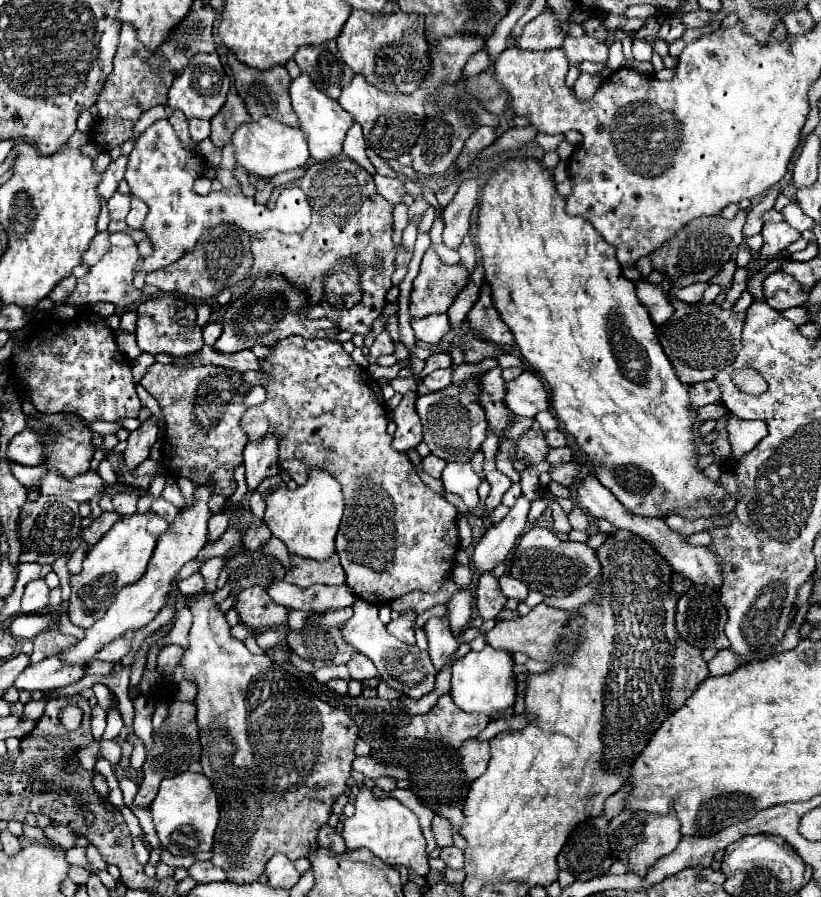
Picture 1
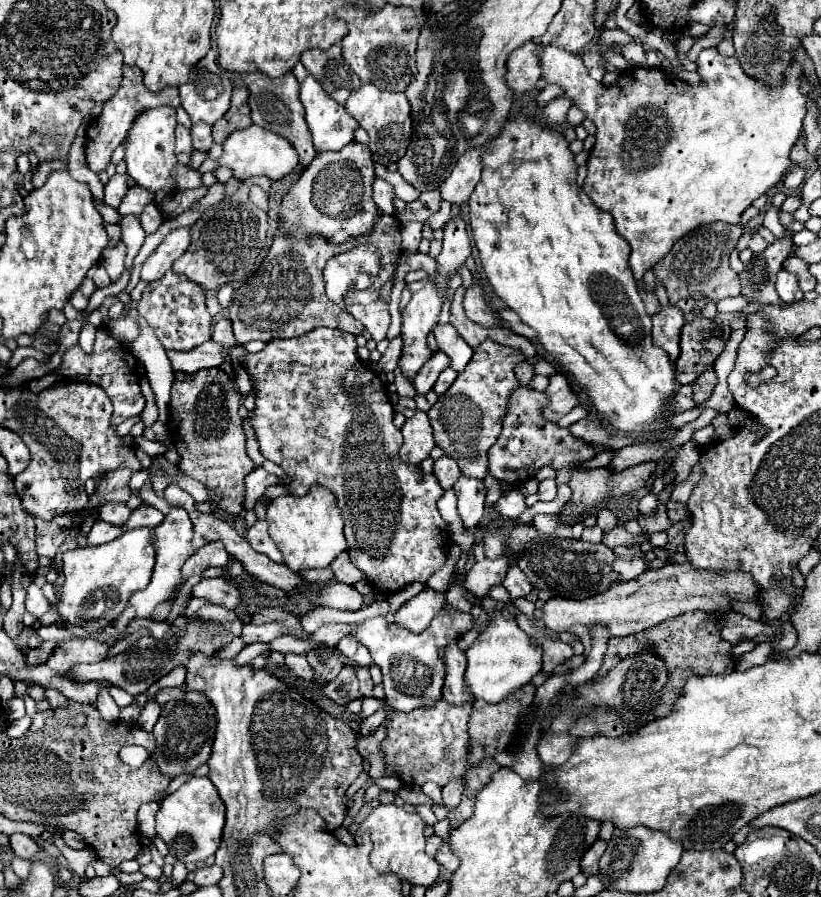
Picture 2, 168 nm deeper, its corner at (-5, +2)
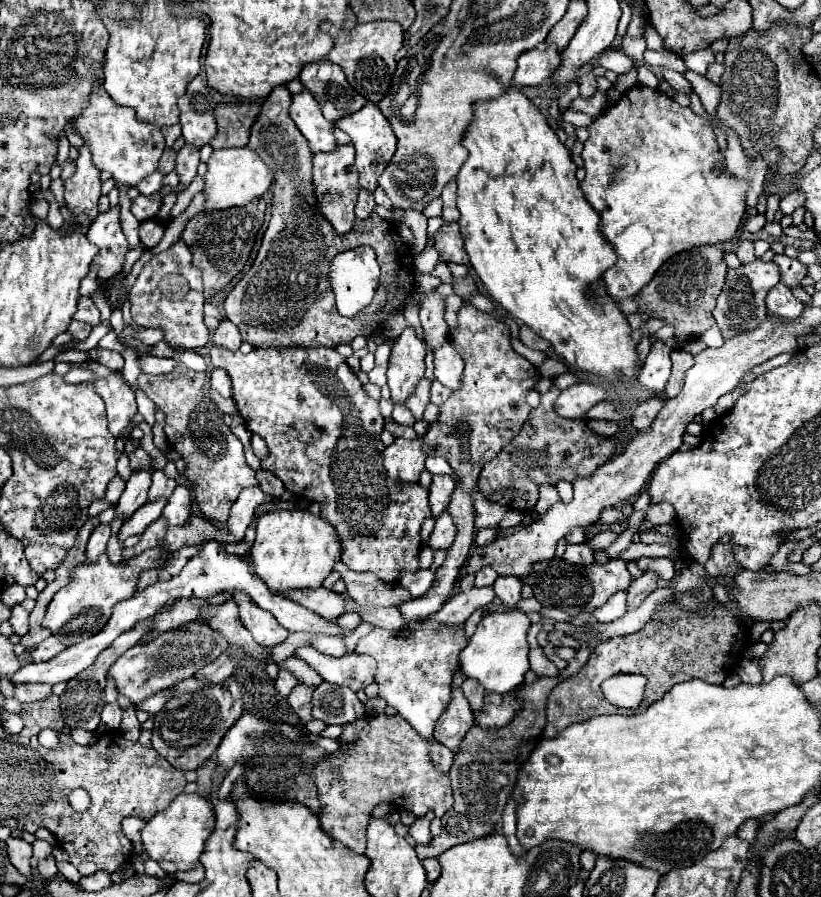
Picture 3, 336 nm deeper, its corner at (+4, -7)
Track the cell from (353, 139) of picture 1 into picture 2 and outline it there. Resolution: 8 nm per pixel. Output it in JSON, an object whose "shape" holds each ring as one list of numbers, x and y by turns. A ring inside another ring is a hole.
{"shape":[[375,165,375,173,377,173,377,177,383,177,385,181,389,181,395,189,395,195,399,199,403,199,405,203,411,203,411,201,419,199,419,191,413,185,409,185,397,171,387,171,387,167,377,167]]}

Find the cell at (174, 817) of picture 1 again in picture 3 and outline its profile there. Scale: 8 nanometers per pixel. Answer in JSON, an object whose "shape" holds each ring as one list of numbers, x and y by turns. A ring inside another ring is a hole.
{"shape":[[180,794,170,806,156,816,152,816,146,826,140,830,144,850,152,860,160,864,166,874,174,874,178,870,188,872,198,864,200,854,204,852,204,842,210,838,216,826,216,816,208,800,200,794]]}

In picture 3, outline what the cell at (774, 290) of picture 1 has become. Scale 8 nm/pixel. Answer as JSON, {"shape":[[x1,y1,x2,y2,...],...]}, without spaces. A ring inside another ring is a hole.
{"shape":[[776,284,766,296,766,308,770,314,778,314,784,318,798,318,804,310,804,304,792,294,786,284]]}

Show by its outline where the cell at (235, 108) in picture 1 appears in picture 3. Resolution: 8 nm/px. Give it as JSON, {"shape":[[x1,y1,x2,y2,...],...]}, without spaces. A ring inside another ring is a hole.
{"shape":[[240,102,240,104,218,104,214,118,218,122,218,134,210,140,212,148,234,148,246,146,250,136,250,126,260,110,260,102]]}

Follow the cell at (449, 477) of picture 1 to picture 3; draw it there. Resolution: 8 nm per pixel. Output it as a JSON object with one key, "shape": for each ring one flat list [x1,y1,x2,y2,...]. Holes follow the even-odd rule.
{"shape":[[446,508,446,512,442,512,442,516,436,518,436,526,434,526,434,532,432,532,430,540,428,540,428,546,448,548,454,542,454,536,456,536,456,528,454,528,450,510]]}

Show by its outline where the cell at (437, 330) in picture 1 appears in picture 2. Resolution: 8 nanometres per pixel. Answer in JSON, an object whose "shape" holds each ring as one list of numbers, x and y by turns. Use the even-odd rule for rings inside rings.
{"shape":[[437,325,433,329,437,345,443,353,447,353,449,357,449,367,455,369,457,373,461,373,465,369,465,365,471,359,471,347,463,341,463,337,455,331,453,325]]}

